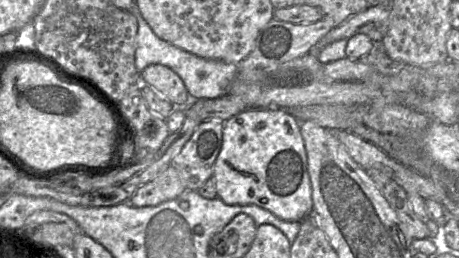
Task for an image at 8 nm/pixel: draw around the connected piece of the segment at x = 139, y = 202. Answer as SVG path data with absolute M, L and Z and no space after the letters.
M170 165L153 180L139 187L128 201L134 207L157 206L180 196L186 188Z

